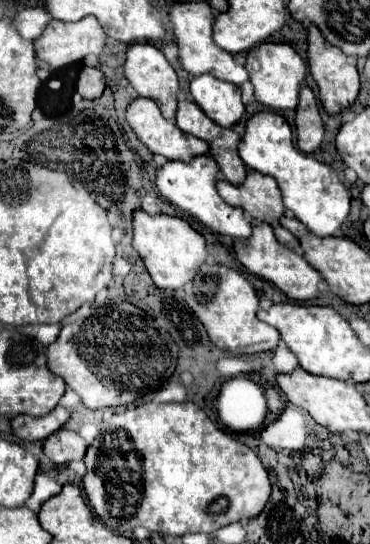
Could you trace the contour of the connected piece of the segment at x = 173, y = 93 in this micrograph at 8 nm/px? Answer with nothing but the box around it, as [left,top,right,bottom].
[123,43,179,121]

